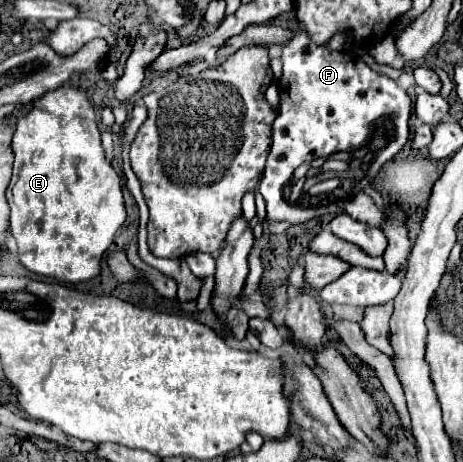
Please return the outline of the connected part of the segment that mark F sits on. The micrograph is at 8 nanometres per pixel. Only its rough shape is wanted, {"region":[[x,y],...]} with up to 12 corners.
{"region":[[282,46],[282,108],[260,182],[266,222],[296,226],[338,212],[296,204],[294,170],[330,152],[410,140],[412,100],[362,58]]}

